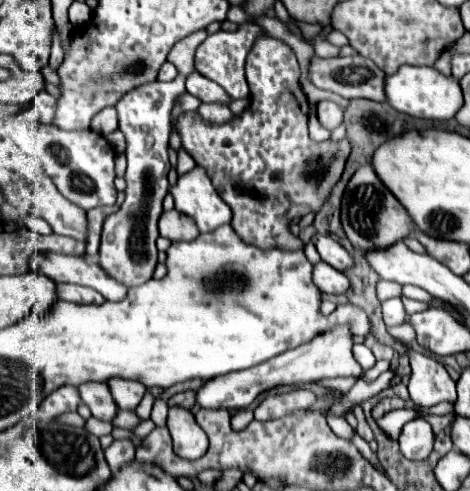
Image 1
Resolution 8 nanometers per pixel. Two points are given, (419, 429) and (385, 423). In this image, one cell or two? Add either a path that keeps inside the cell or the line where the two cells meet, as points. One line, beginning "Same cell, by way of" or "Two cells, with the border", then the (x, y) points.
Two cells, with the border (397, 441), (404, 424), (418, 416)

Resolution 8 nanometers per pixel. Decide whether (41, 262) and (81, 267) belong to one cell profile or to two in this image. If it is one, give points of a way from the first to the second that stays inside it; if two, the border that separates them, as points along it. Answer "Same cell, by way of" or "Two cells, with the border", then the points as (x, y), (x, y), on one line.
Same cell, by way of (62, 265)

